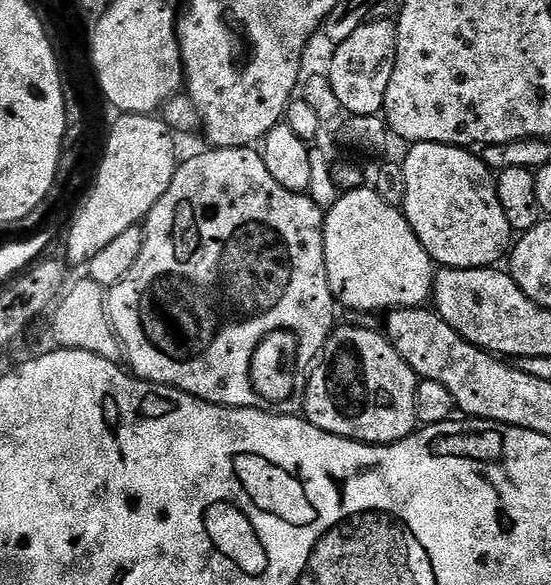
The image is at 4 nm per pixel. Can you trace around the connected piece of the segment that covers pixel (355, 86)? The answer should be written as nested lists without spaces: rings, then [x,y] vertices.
[[[366,20],[347,40],[343,40],[329,62],[327,77],[339,104],[346,115],[380,115],[385,108],[387,84],[391,84],[391,72],[395,72],[397,59],[397,23],[393,20]]]

